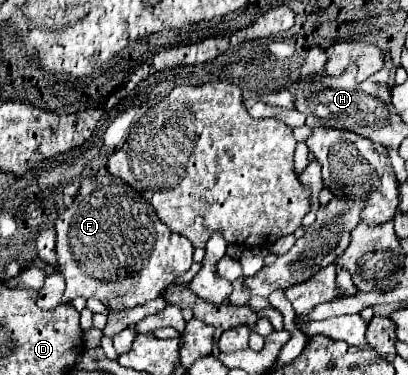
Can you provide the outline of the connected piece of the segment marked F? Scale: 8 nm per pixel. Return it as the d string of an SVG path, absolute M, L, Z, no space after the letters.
M108 172L80 182L72 204L56 220L56 232L58 262L66 278L62 304L82 296L98 298L116 310L130 310L158 298L166 284L192 264L190 240L162 224L140 192Z

